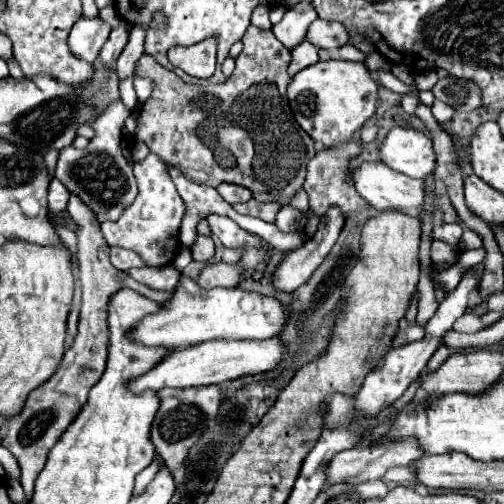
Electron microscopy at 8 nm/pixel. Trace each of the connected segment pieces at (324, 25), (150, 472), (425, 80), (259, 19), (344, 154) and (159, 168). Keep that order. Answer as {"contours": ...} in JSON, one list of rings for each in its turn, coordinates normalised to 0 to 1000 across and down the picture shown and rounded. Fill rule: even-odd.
{"contours":[[[[627,38],[615,58],[607,77],[639,97],[667,97],[690,85],[690,65],[683,58],[683,50],[663,46],[663,42],[643,42],[643,38]]],[[[294,923],[274,946],[270,946],[270,962],[266,962],[266,986],[274,986],[274,982],[282,982],[286,978],[286,970],[290,970],[290,962],[298,962],[302,954],[306,954],[306,942],[310,942],[310,923]]],[[[849,141],[849,145],[829,145],[829,149],[821,153],[821,161],[825,161],[825,173],[829,173],[833,181],[857,181],[857,173],[861,173],[873,157],[885,157],[885,153],[893,153],[889,141]]],[[[524,10],[508,14],[504,26],[500,26],[500,50],[516,54],[516,58],[540,58],[540,46],[536,46],[536,38],[532,38],[532,22],[536,22],[536,18],[524,14]]],[[[694,280],[687,288],[675,288],[667,296],[647,296],[623,308],[623,315],[611,323],[611,343],[607,343],[607,359],[603,359],[603,375],[611,383],[613,409],[635,435],[647,427],[647,419],[655,411],[671,411],[679,419],[683,431],[690,431],[694,423],[714,423],[726,419],[734,407],[698,375],[698,367],[690,367],[683,359],[683,335],[690,335],[694,315],[714,308],[714,280]]],[[[298,304],[286,319],[274,319],[266,327],[266,351],[274,365],[270,399],[246,415],[234,438],[206,438],[206,470],[218,490],[258,494],[278,506],[290,530],[313,534],[345,518],[345,478],[353,478],[369,407],[357,399],[357,387],[333,351],[329,323],[321,323],[310,308]]]]}

